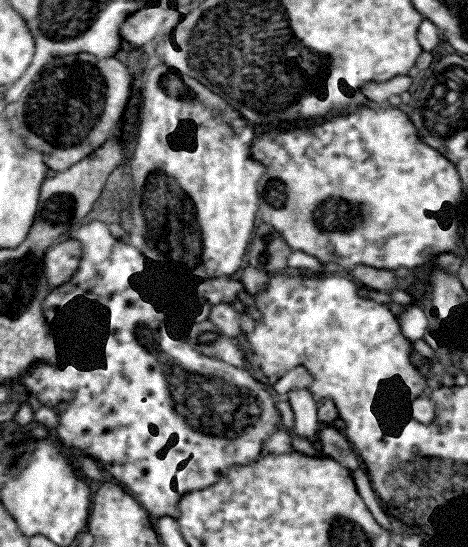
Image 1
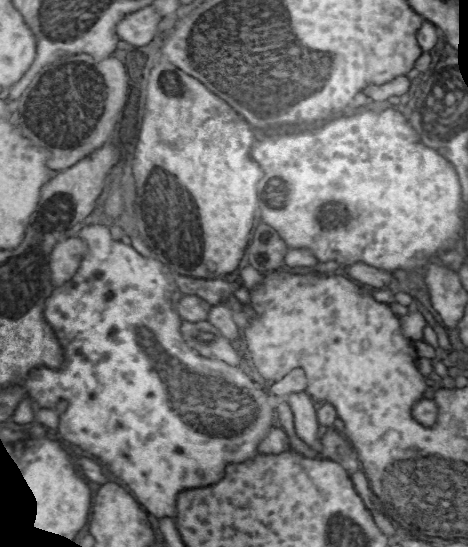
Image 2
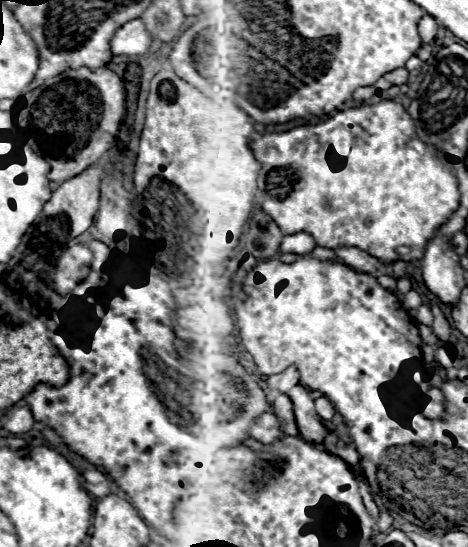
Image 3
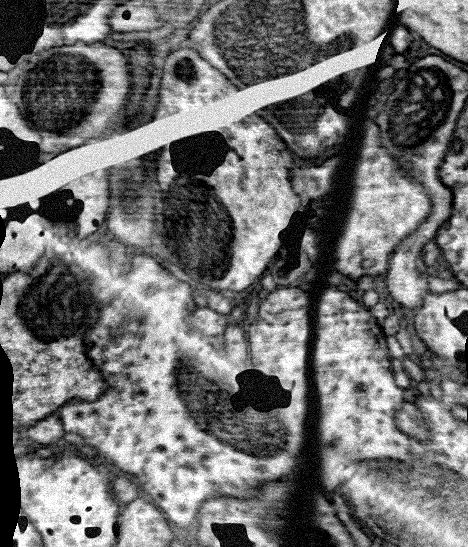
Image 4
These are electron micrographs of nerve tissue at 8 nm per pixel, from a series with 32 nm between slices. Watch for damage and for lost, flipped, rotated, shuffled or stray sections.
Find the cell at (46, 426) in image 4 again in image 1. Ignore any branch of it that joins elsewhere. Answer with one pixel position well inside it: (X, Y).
(25, 415)

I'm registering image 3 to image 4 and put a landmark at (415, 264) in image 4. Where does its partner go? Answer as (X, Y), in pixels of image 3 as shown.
(448, 254)

